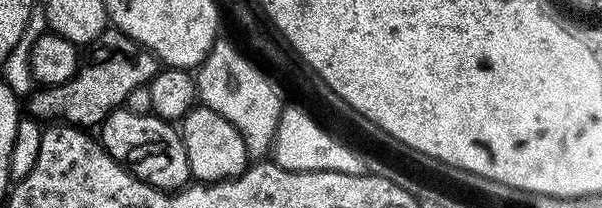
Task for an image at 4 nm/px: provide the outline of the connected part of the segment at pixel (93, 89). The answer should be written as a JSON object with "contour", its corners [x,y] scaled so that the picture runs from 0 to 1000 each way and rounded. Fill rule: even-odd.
{"contour":[[[178,135],[151,207],[145,293],[130,332],[118,385],[96,413],[56,428],[45,471],[47,543],[70,591],[90,577],[116,606],[136,615],[166,611],[171,572],[186,529],[196,524],[228,428],[246,418],[248,389],[259,365],[264,284],[249,240],[229,212],[216,163],[203,144]],[[148,298],[148,303],[146,303]],[[154,606],[154,611],[148,611]]]}

